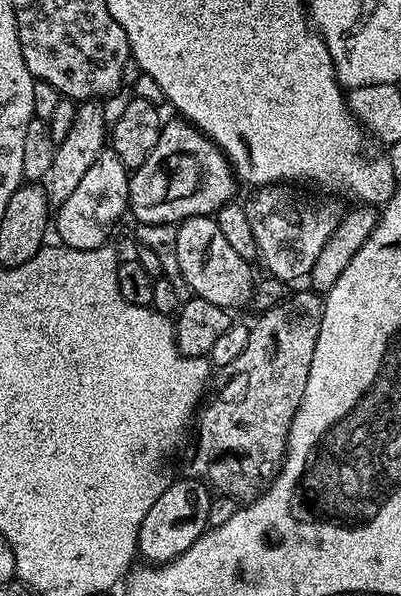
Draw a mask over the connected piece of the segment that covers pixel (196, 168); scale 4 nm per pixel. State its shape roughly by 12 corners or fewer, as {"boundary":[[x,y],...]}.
{"boundary":[[187,120],[165,121],[131,171],[145,226],[212,216],[237,175]]}

